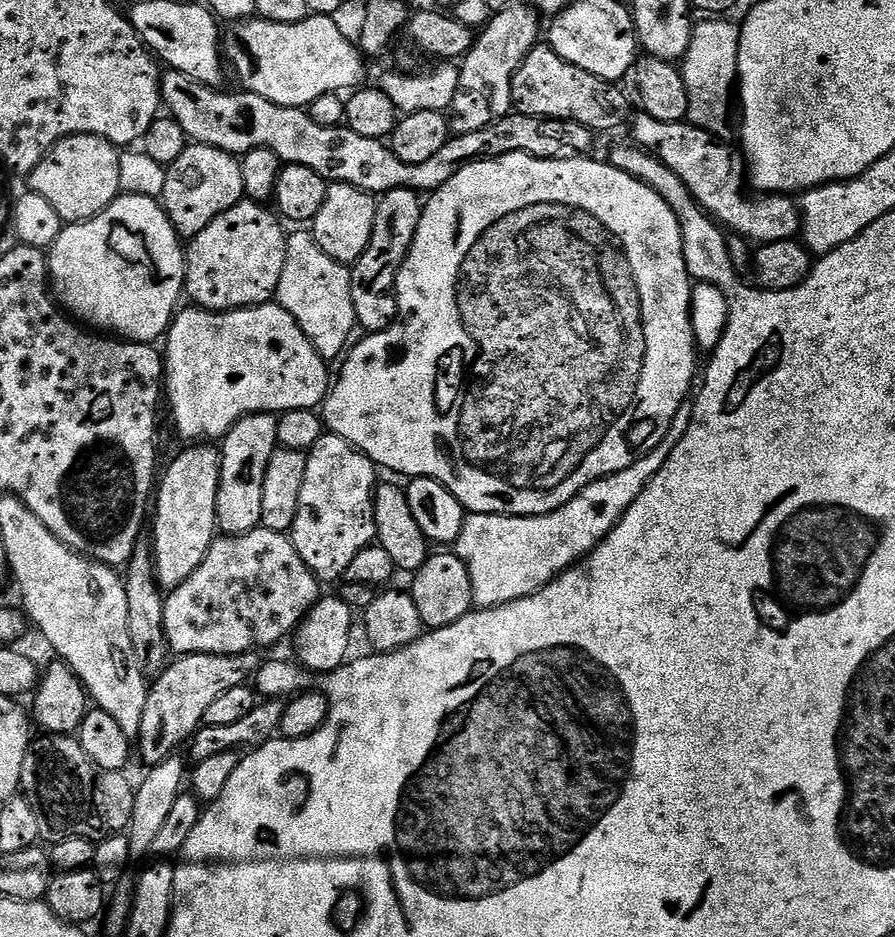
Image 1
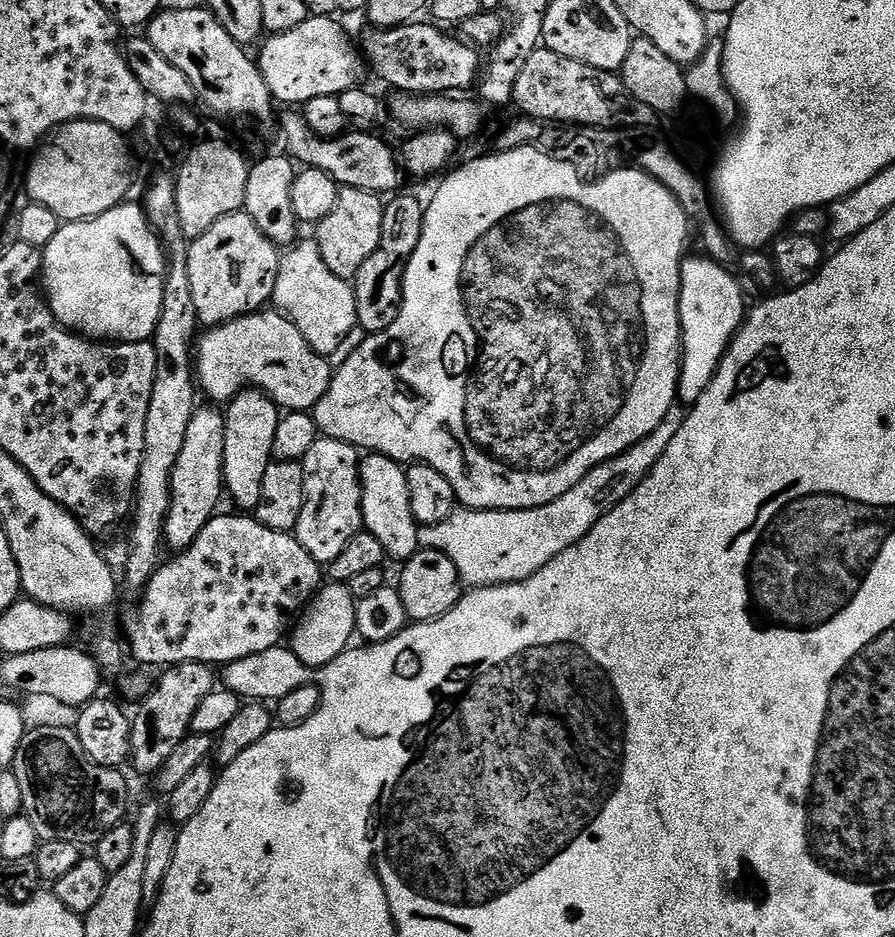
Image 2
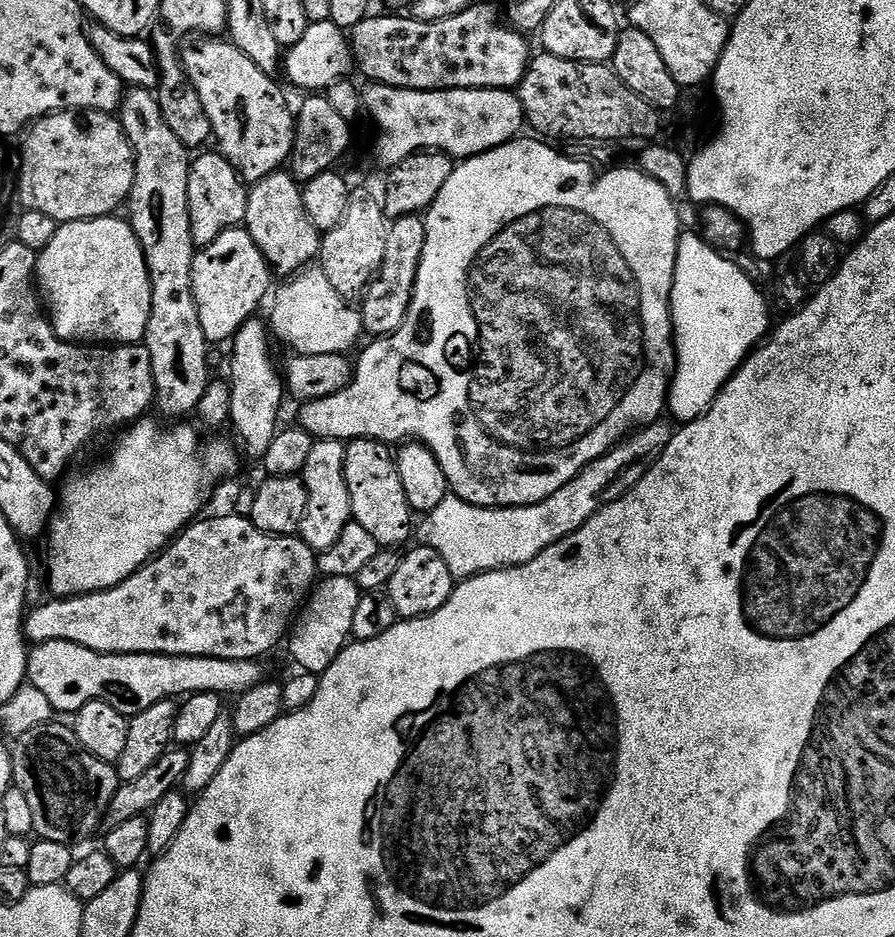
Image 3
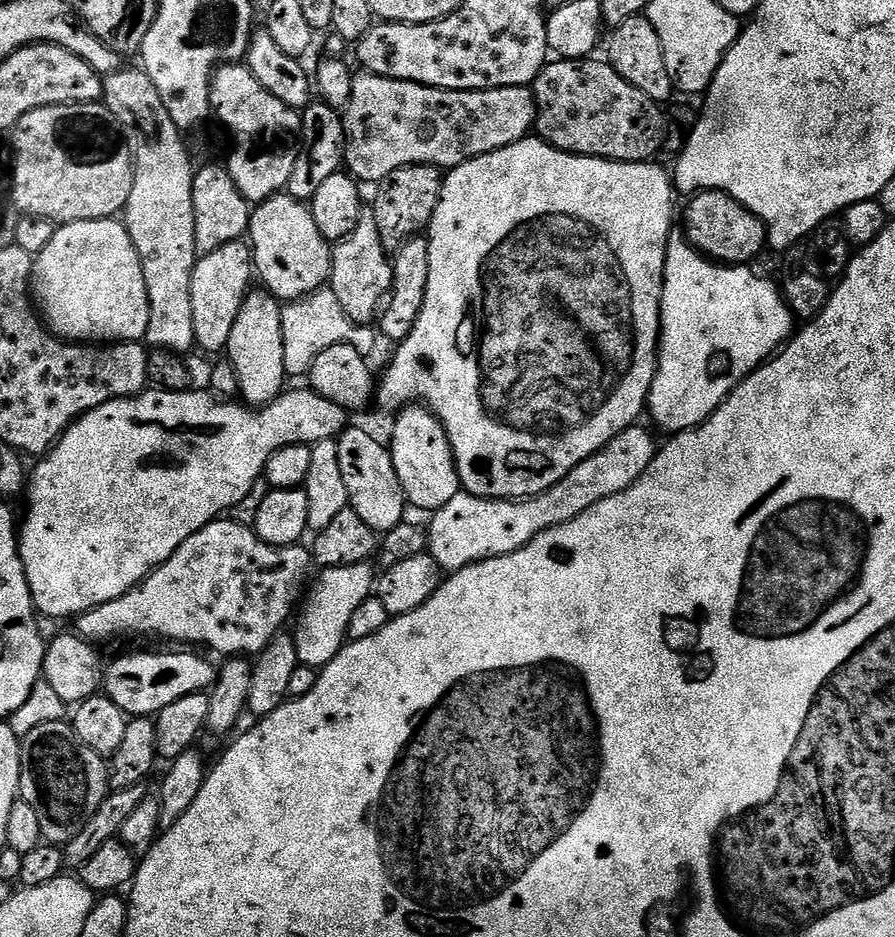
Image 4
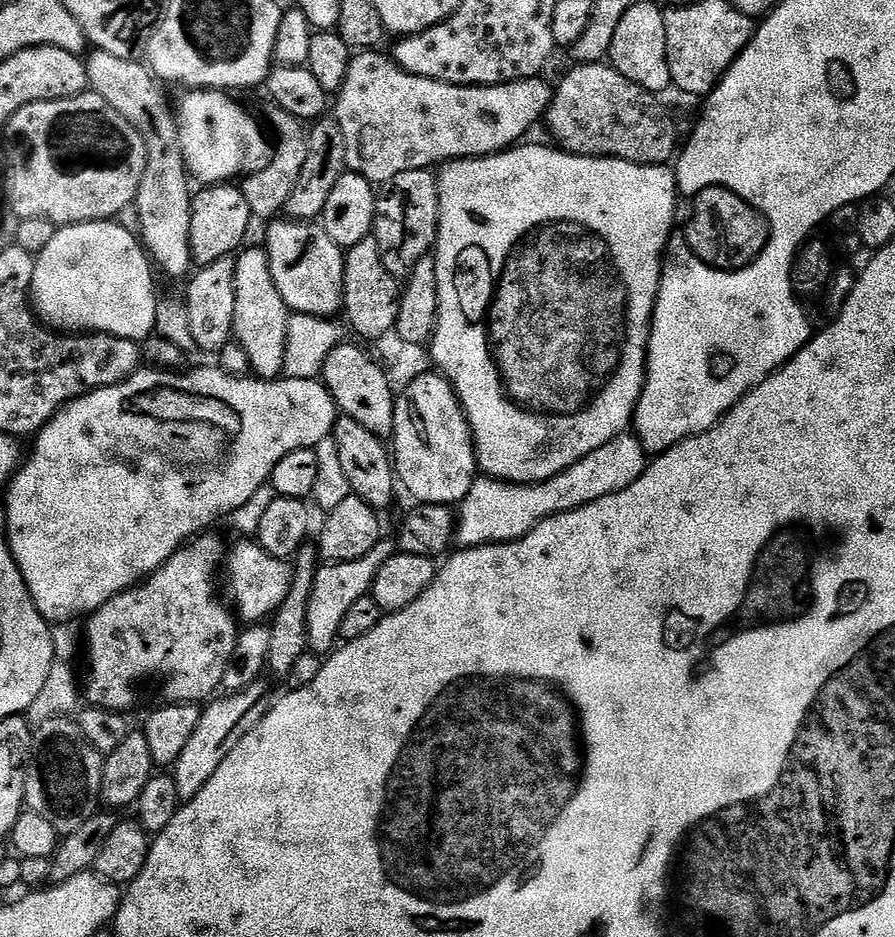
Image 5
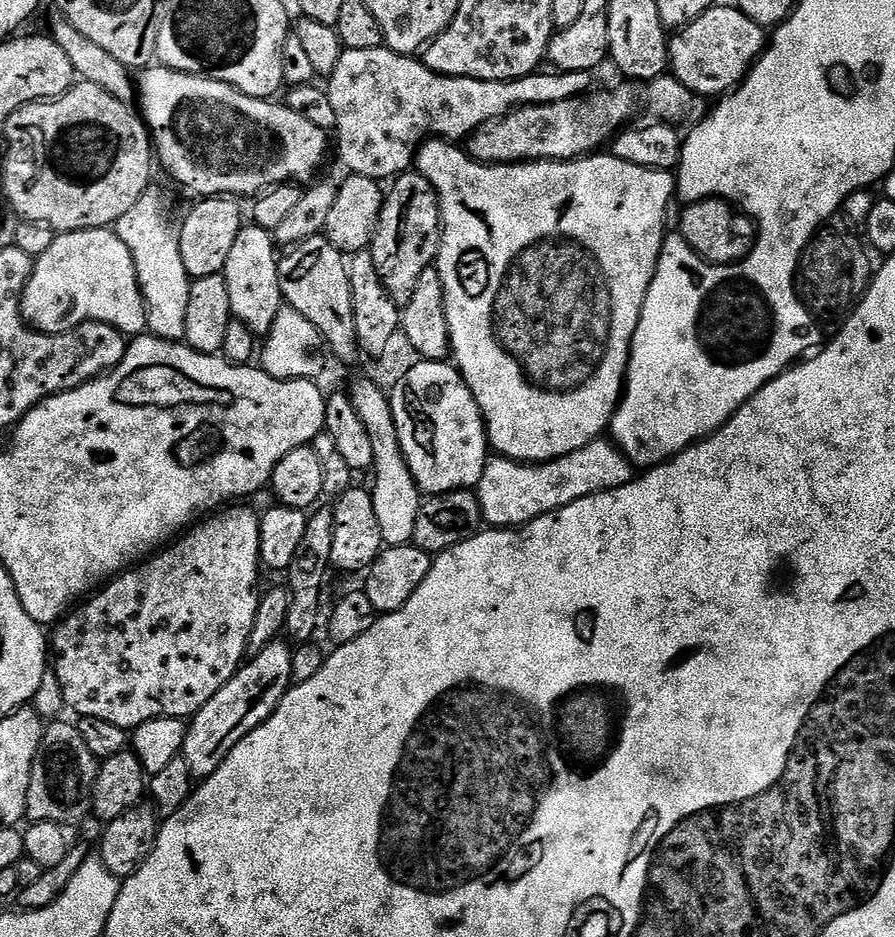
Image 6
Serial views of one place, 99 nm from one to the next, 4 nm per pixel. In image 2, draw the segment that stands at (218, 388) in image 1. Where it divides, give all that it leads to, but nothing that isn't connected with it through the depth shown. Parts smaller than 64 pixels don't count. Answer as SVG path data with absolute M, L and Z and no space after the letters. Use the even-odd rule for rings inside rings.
M125 202L92 220L61 223L58 234L54 234L42 249L42 291L54 318L70 332L97 342L151 341L162 314L162 294L169 263L165 245L153 232L143 207L136 202ZM275 310L251 312L249 316L239 316L236 320L220 324L216 328L209 328L199 337L194 348L194 375L198 381L199 391L203 395L205 392L212 399L209 401L220 406L227 405L238 393L249 387L265 392L281 409L290 412L315 409L332 381L334 368L328 363L325 357L319 356L312 349L306 338L302 338L302 330L298 330L294 322L290 322L287 316Z

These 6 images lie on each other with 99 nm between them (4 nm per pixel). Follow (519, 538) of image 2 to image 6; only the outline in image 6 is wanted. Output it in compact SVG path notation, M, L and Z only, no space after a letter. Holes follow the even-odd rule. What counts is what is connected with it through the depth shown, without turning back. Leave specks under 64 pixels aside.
M601 438L582 446L582 450L574 450L574 454L566 454L557 460L546 460L543 464L521 464L518 460L508 460L505 456L493 455L488 465L484 467L478 485L478 495L484 511L485 525L496 530L516 530L534 518L550 514L562 506L570 506L570 502L578 502L578 498L590 498L599 492L621 488L632 479L634 479L632 463L611 439Z

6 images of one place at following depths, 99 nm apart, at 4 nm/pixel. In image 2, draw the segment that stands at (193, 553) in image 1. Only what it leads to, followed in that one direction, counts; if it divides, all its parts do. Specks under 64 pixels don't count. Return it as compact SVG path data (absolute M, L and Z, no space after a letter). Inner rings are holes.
M197 406L186 430L186 442L182 454L172 471L172 505L164 519L163 543L172 550L188 548L202 534L213 516L217 515L220 495L225 495L224 487L224 443L226 442L225 413L219 407Z

